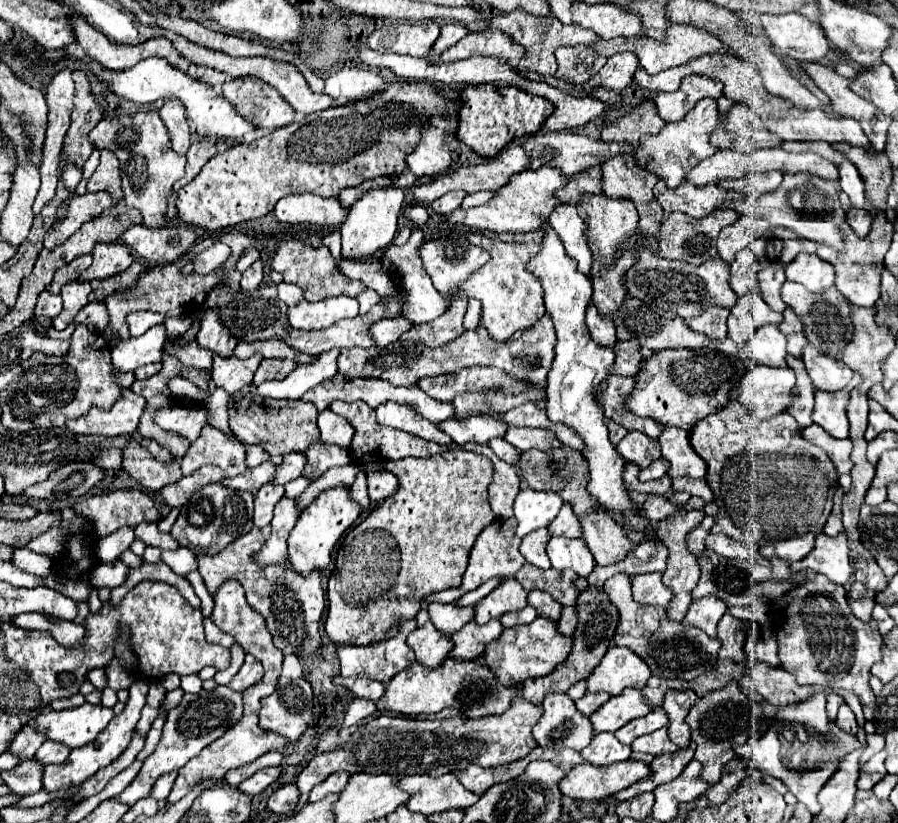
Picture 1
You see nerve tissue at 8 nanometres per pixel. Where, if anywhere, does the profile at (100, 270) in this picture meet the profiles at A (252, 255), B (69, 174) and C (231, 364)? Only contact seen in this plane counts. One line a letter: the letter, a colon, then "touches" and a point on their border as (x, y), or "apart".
A: apart
B: apart
C: apart

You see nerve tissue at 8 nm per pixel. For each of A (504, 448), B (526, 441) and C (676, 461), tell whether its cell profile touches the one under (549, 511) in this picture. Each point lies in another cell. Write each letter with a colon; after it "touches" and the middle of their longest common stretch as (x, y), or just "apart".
A: apart
B: apart
C: apart

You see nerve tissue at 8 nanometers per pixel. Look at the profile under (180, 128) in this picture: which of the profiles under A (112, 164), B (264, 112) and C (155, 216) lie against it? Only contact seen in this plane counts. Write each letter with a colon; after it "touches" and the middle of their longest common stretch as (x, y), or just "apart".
A: apart
B: apart
C: touches (166, 130)

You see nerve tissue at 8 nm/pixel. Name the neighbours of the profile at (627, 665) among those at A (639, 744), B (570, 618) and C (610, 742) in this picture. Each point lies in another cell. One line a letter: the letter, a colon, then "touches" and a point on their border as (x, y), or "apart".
A: apart
B: apart
C: apart

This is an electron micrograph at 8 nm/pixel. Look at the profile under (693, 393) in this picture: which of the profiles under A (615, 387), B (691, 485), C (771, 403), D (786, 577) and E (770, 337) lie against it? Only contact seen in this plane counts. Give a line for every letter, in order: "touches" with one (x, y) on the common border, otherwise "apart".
A: touches (639, 414)
B: apart
C: touches (738, 383)
D: touches (709, 414)
E: touches (745, 361)

